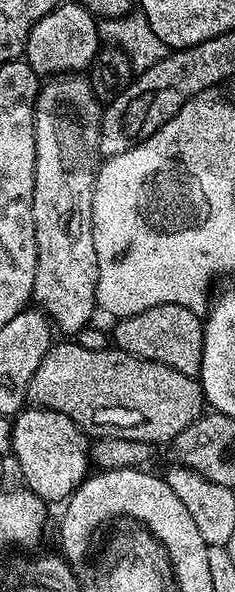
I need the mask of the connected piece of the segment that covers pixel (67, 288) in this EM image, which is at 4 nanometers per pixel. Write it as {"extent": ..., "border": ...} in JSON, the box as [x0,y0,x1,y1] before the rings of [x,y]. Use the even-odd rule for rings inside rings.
{"extent":[33,74,104,334],"border":[[[59,74],[48,79],[42,85],[35,99],[35,181],[33,182],[33,222],[37,234],[37,274],[33,278],[33,300],[42,311],[47,313],[47,319],[56,329],[76,334],[92,323],[91,315],[97,312],[95,291],[97,290],[97,250],[93,250],[93,190],[95,189],[95,173],[99,171],[101,157],[99,155],[99,124],[103,120],[104,105],[91,88],[90,79],[83,74]]]}

